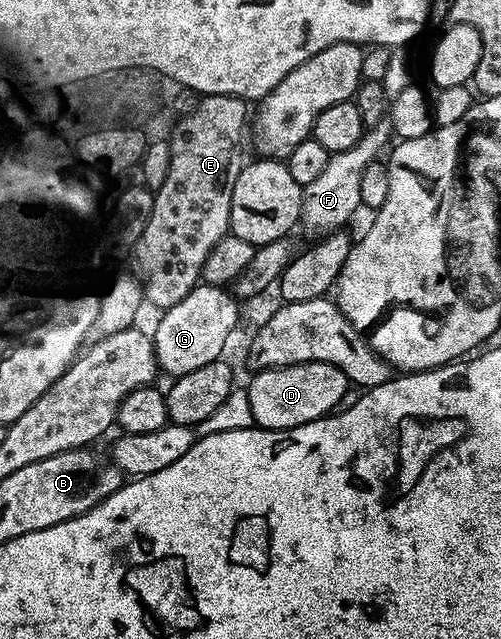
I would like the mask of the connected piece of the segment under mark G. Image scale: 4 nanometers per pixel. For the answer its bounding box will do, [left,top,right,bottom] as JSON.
[153,283,239,377]

